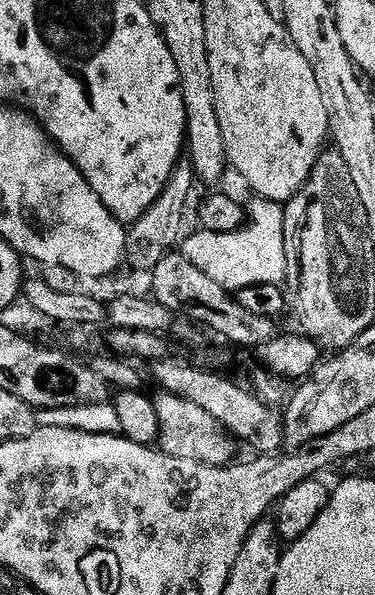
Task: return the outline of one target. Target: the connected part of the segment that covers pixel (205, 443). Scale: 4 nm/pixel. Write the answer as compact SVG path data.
M167 393L155 396L154 402L160 422L159 450L174 457L190 458L215 467L226 467L233 462L232 454L238 446L237 440L218 420L206 413L205 409L199 408L192 401Z

